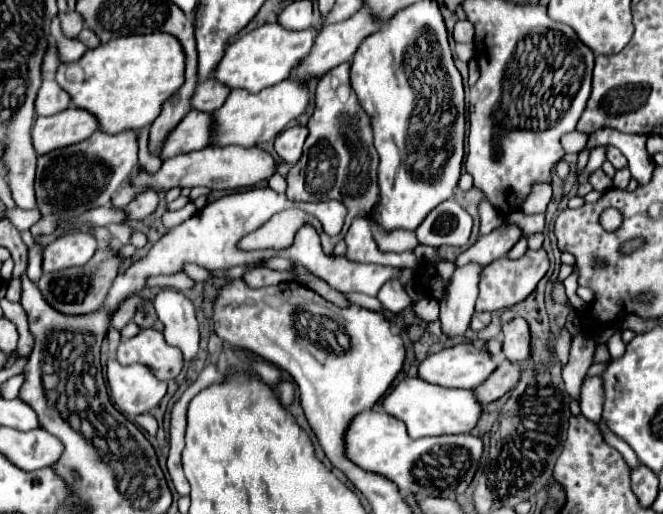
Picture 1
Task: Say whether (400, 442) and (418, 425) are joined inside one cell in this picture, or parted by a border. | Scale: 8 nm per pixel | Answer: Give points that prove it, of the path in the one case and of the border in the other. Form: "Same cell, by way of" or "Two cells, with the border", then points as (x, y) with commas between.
Two cells, with the border (379, 408), (384, 410), (384, 413), (390, 414), (394, 419), (401, 421), (403, 426), (406, 426), (408, 435), (414, 439), (471, 433)

